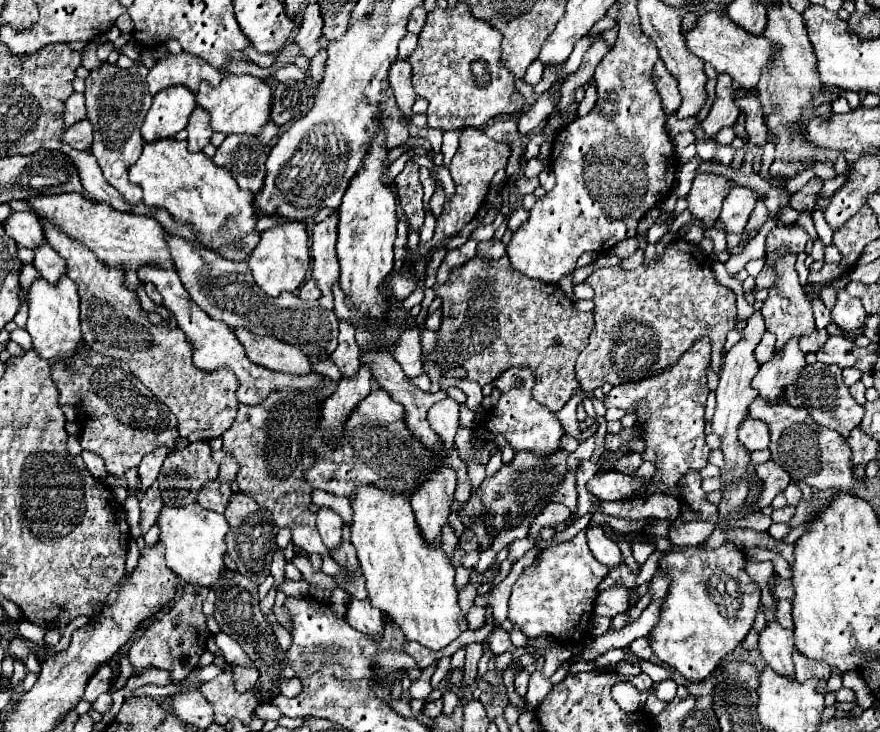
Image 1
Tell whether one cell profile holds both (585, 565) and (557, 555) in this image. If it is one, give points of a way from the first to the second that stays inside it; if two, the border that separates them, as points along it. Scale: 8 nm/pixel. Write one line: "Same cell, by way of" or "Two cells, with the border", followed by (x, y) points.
Same cell, by way of (557, 556)

